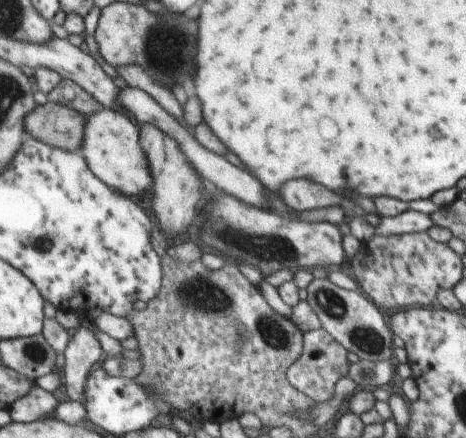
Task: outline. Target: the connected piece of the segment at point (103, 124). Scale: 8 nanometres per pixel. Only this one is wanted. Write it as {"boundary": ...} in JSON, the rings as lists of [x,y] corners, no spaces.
{"boundary":[[[103,108],[86,116],[86,131],[80,149],[82,158],[103,183],[123,195],[146,198],[153,189],[150,164],[141,143],[141,129],[120,112]]]}

